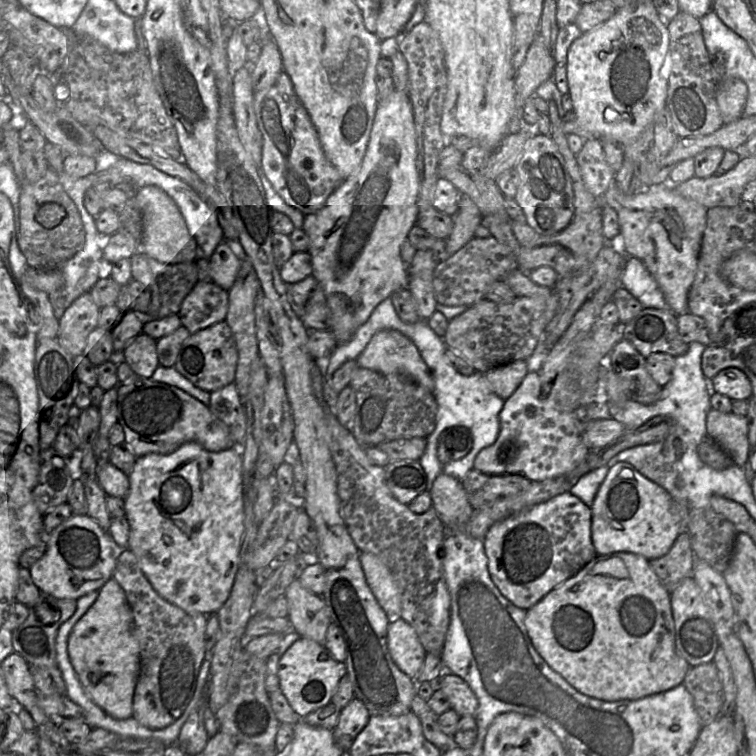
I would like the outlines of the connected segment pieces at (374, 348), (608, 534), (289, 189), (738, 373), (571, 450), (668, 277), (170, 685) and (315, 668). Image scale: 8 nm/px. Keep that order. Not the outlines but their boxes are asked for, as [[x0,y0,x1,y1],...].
[[357,330,434,390],[590,462,683,560],[253,72,343,215],[712,367,753,400],[473,372,589,482],[603,183,708,315],[112,548,207,729],[277,636,344,718]]

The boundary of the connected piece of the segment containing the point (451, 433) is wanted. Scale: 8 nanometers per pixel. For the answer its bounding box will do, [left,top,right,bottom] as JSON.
[437,427,473,465]

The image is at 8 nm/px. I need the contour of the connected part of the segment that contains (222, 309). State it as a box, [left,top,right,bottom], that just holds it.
[178,281,228,334]

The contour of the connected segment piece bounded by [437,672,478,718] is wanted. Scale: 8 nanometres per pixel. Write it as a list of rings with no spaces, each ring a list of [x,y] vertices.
[[[444,672],[437,686],[447,694],[451,709],[460,716],[469,715],[475,718],[478,700],[467,682],[455,674]]]

